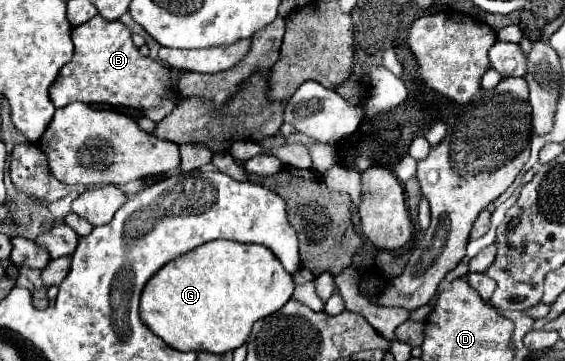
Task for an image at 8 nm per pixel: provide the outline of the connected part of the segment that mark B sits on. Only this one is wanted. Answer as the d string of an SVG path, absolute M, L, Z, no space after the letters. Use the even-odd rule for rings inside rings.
M95 16L89 22L73 28L73 44L75 52L71 62L59 70L49 88L49 98L55 108L63 108L71 102L83 102L149 110L157 108L163 98L181 98L175 84L185 72L163 66L149 56L141 56L139 48L131 40L129 28L123 22L107 22L105 18Z

